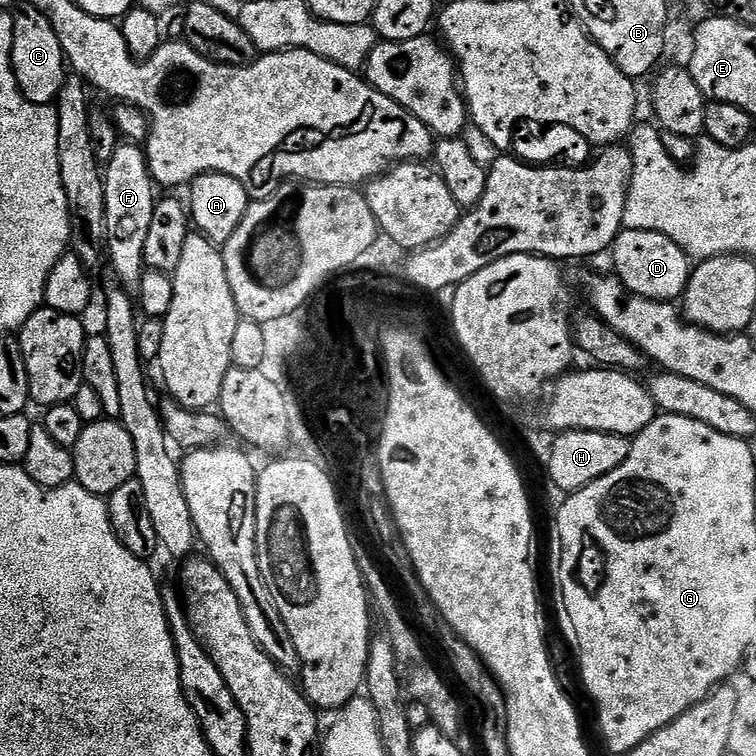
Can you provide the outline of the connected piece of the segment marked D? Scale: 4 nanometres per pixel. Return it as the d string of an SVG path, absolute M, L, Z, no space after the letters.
M625 229L616 236L610 249L611 256L613 273L629 295L647 300L667 303L679 299L691 276L692 264L688 254L660 232Z

